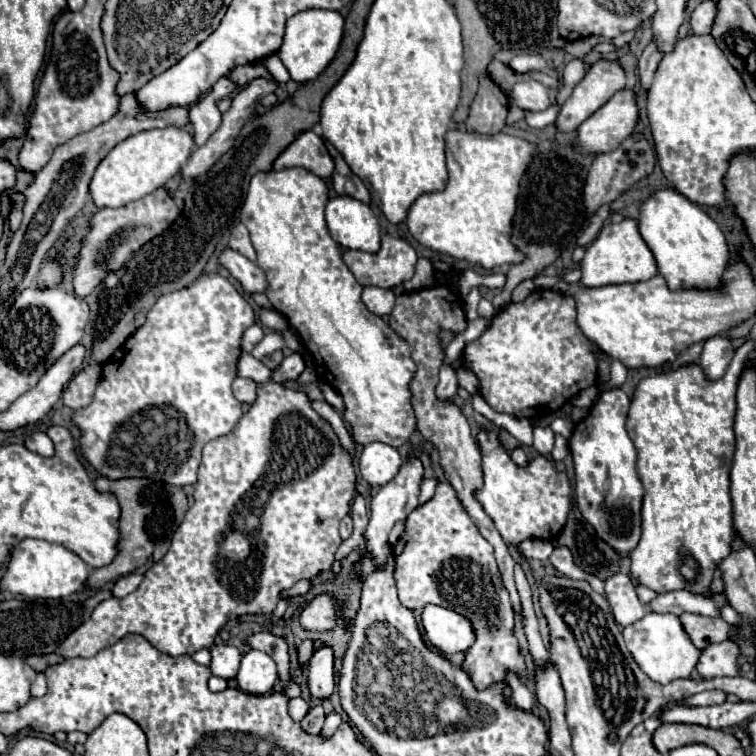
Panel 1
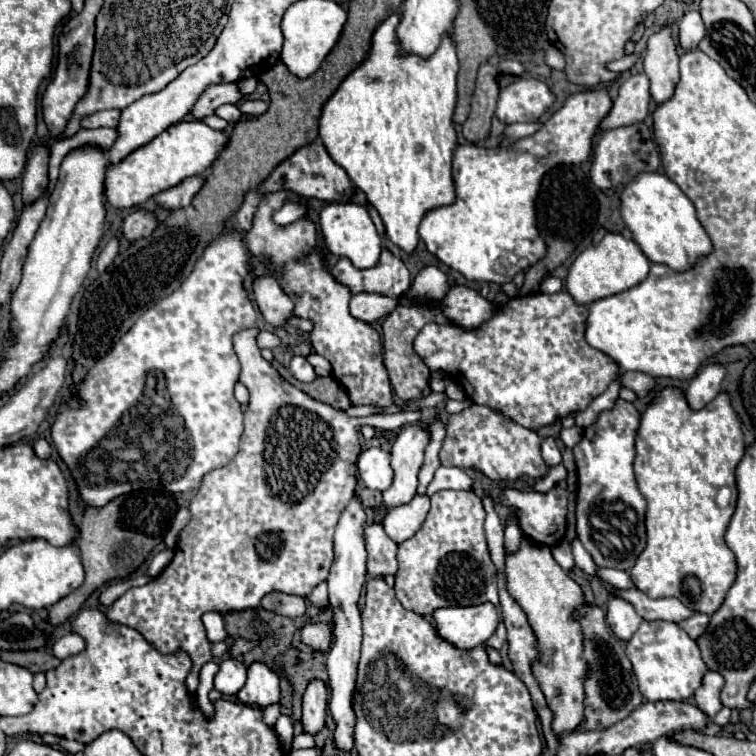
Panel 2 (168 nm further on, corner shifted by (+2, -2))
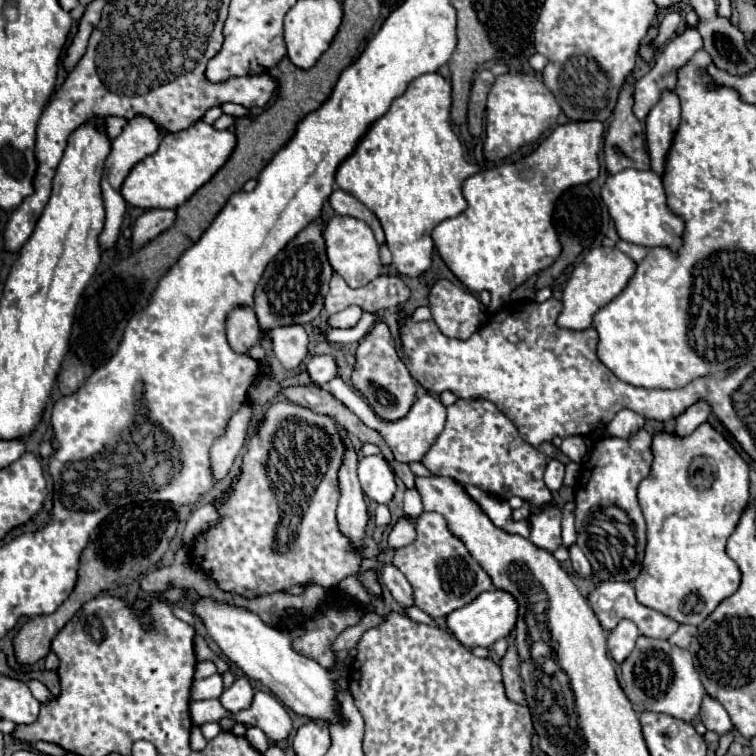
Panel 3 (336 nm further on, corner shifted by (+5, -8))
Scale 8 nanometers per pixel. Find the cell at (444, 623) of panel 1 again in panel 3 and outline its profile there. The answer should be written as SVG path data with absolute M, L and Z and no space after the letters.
M490 590L490 592L482 592L474 602L466 604L464 608L450 612L446 616L446 628L466 648L476 648L476 646L490 648L496 640L506 638L514 630L516 614L518 614L518 604L512 598L512 594L504 590Z

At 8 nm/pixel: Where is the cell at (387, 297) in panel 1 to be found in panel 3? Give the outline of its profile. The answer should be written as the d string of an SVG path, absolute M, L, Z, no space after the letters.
M348 306L346 310L330 316L330 326L332 328L352 328L352 326L358 324L360 318L362 318L362 308Z

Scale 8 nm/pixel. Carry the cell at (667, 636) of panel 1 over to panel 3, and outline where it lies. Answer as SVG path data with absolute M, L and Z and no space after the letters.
M640 636L636 640L634 654L622 662L622 678L626 682L626 696L638 714L660 712L690 722L698 716L702 696L706 694L688 650L676 648L668 640L656 640L648 636Z

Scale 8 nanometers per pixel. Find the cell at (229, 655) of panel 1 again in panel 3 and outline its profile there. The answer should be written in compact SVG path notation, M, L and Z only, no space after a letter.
M240 676L240 678L234 680L234 684L232 684L230 688L226 688L226 690L222 692L220 704L222 704L228 712L236 714L236 712L240 712L240 710L244 710L244 708L250 706L252 696L254 696L254 690L252 690L248 678L246 678L246 676Z

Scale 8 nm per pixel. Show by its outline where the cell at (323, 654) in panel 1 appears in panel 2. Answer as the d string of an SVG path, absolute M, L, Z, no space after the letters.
M313 680L303 696L303 732L315 736L323 730L327 718L327 686L321 680Z

